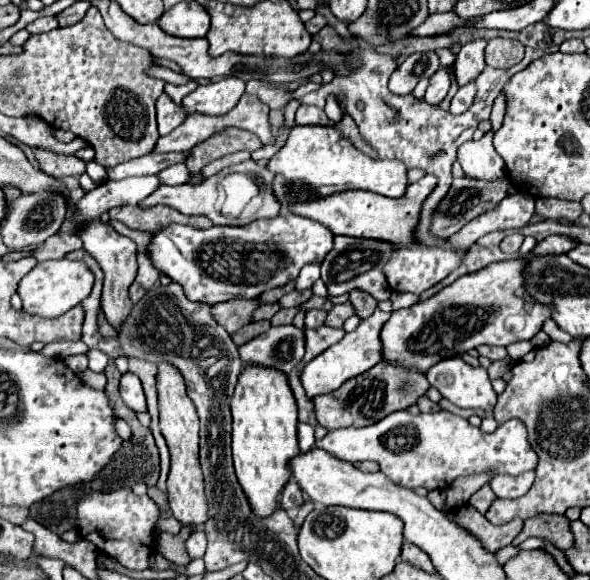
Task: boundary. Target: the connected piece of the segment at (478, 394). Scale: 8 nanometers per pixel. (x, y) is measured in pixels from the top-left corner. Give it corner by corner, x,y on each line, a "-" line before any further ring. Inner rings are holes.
453,356
453,358
445,358
445,360
437,362
435,366
431,366
427,370
427,378
429,378
431,386
437,388
443,394
443,398
451,400
453,404
457,404
461,408
483,408
487,412
487,418
479,426
483,432
493,432
497,428
497,422
491,416
491,410
495,406
497,394
491,388
491,380
489,380
485,368
481,368
481,366
479,368
473,368
461,356

